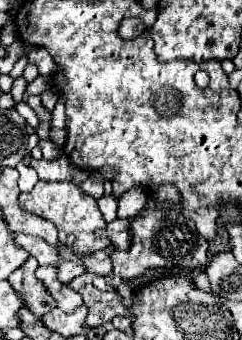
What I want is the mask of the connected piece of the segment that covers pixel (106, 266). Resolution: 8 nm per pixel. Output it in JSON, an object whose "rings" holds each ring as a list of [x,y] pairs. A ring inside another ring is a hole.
{"rings":[[[108,246],[104,250],[98,250],[90,256],[82,256],[88,272],[96,272],[96,274],[102,274],[102,276],[110,276],[112,274],[112,252],[114,252],[114,246]]]}

